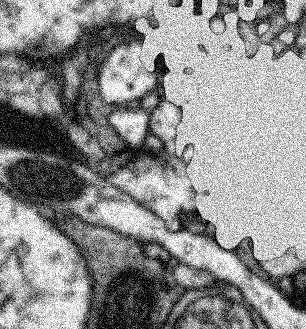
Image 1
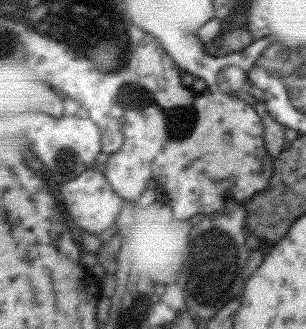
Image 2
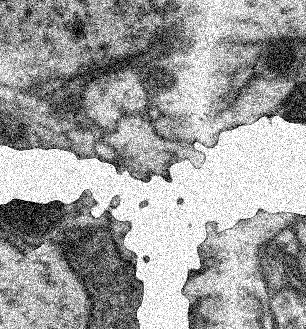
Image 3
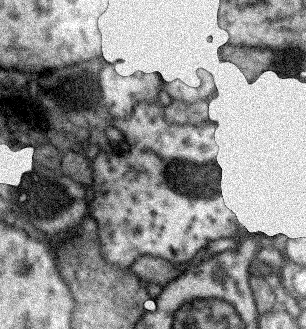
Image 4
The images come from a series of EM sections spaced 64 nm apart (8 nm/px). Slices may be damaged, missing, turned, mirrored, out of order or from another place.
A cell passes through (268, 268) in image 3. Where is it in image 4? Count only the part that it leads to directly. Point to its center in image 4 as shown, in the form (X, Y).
(265, 298)

